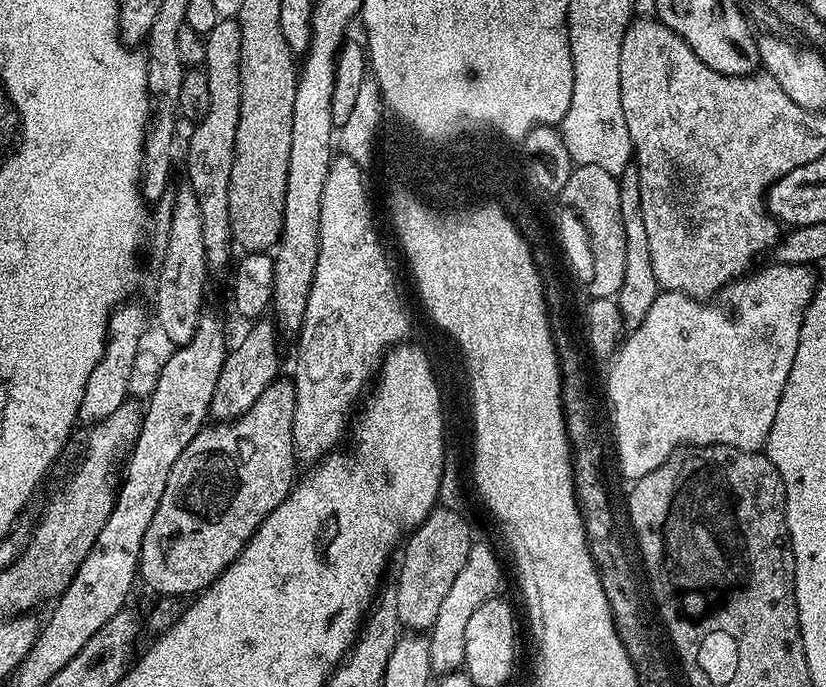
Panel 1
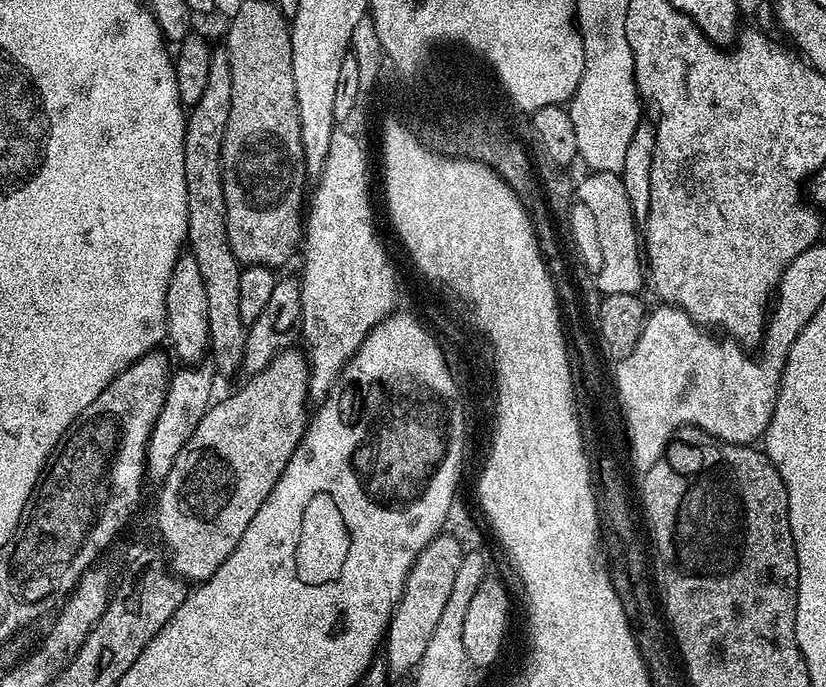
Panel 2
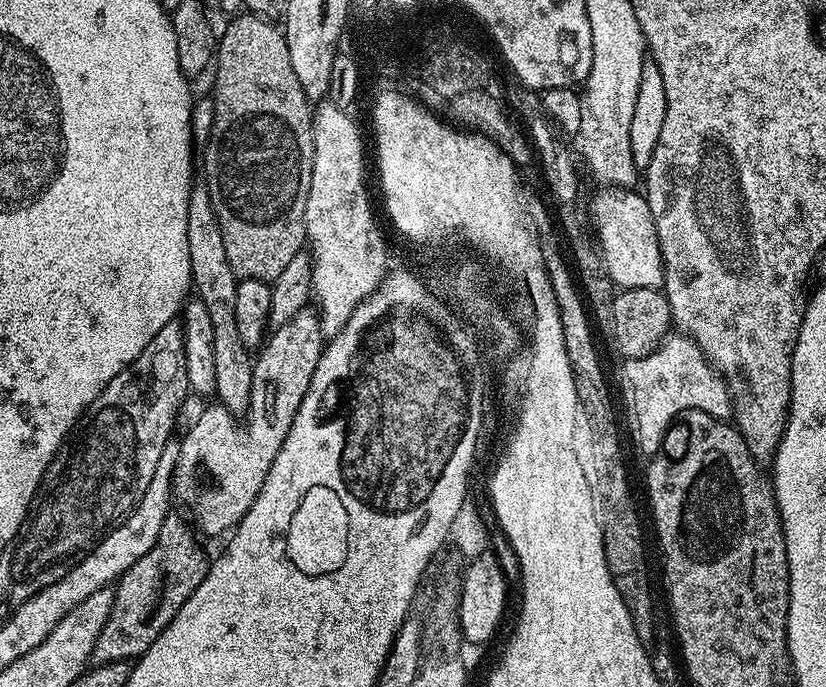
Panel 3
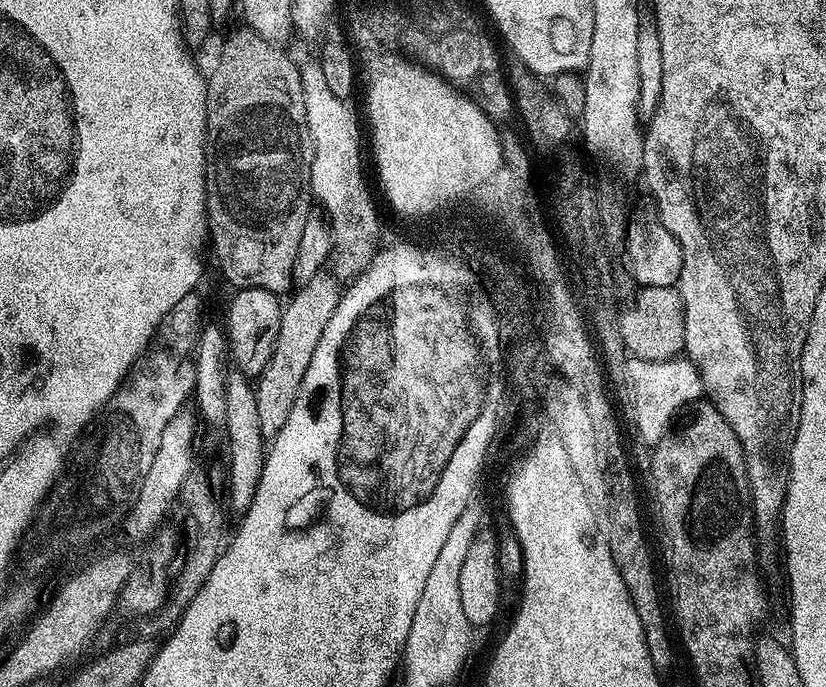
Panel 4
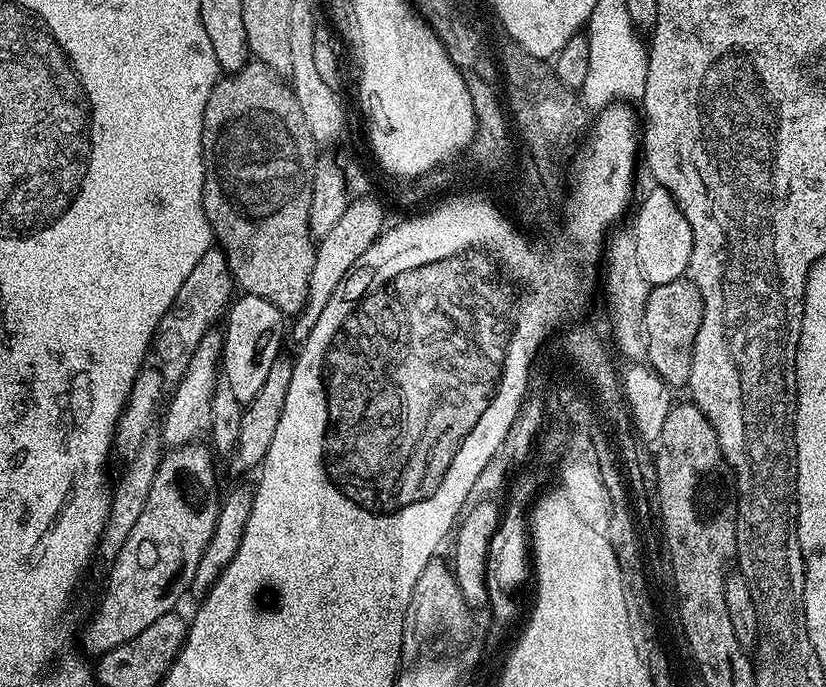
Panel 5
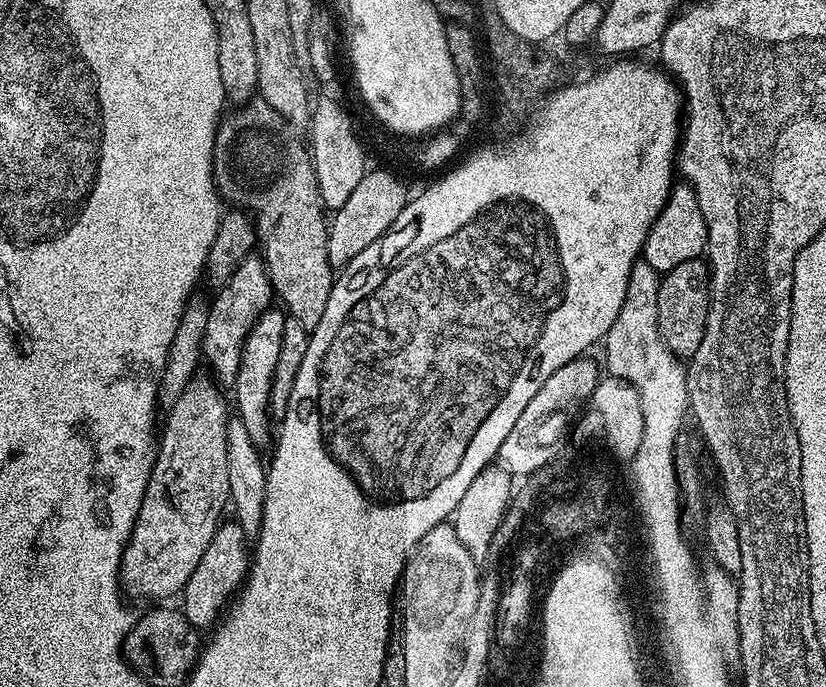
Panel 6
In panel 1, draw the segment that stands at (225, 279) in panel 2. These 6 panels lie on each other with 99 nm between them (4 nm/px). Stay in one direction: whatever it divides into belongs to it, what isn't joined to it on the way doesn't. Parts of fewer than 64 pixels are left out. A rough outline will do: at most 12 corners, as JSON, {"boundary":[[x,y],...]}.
{"boundary":[[240,22],[203,37],[210,106],[188,140],[209,269],[233,259]]}

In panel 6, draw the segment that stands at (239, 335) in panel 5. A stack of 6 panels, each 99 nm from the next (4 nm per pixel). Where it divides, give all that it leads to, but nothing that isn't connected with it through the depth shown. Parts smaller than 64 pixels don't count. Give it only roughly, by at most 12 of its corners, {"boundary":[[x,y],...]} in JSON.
{"boundary":[[283,311],[256,319],[234,381],[238,418],[257,446],[273,439],[274,366]]}

